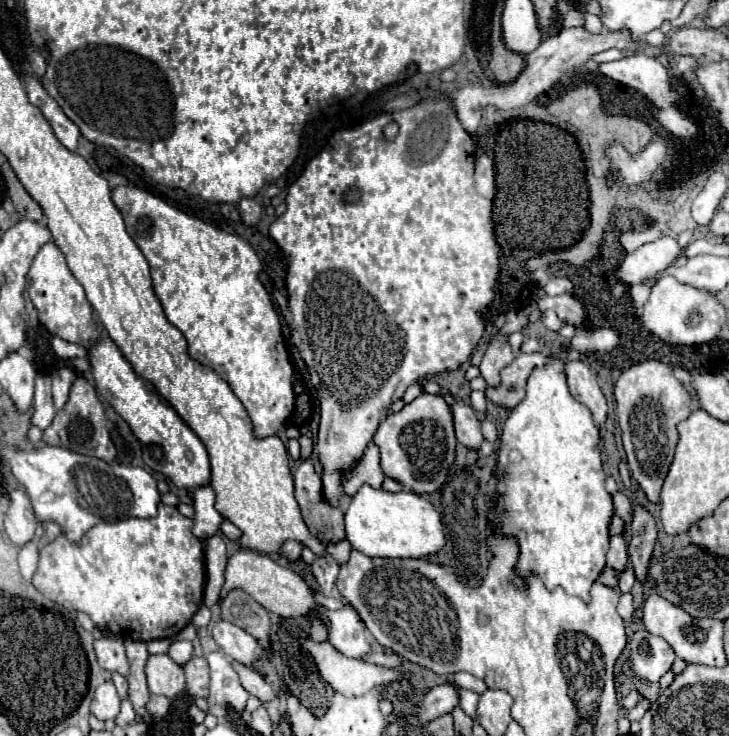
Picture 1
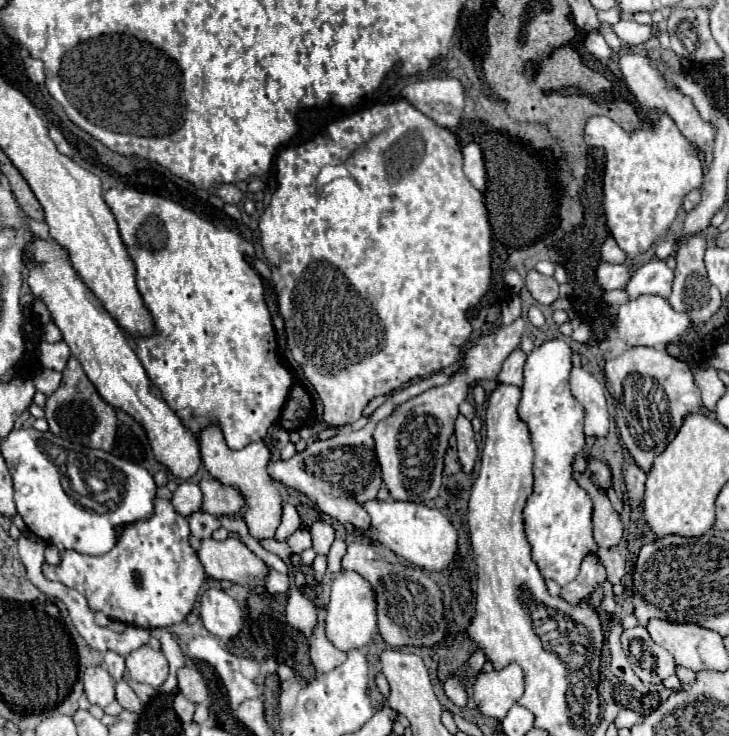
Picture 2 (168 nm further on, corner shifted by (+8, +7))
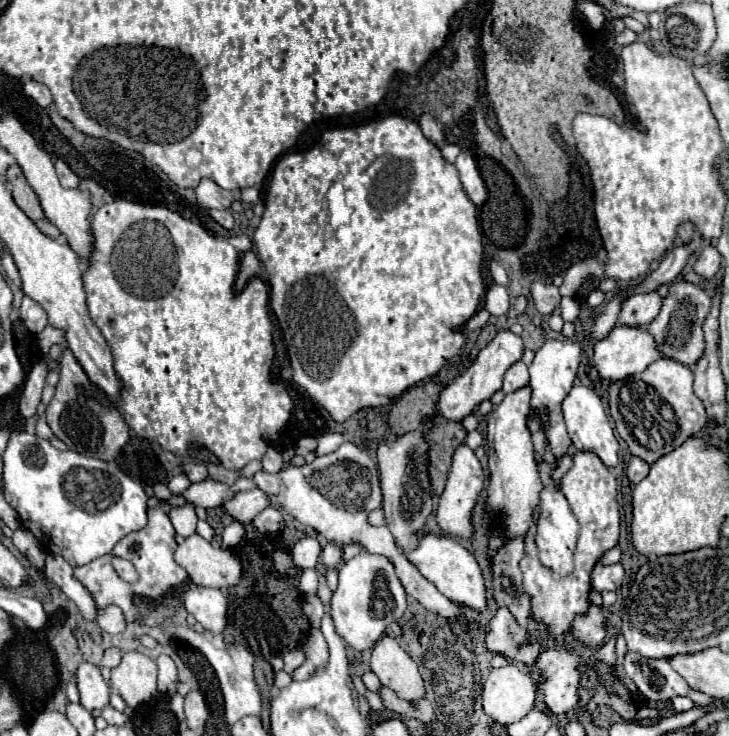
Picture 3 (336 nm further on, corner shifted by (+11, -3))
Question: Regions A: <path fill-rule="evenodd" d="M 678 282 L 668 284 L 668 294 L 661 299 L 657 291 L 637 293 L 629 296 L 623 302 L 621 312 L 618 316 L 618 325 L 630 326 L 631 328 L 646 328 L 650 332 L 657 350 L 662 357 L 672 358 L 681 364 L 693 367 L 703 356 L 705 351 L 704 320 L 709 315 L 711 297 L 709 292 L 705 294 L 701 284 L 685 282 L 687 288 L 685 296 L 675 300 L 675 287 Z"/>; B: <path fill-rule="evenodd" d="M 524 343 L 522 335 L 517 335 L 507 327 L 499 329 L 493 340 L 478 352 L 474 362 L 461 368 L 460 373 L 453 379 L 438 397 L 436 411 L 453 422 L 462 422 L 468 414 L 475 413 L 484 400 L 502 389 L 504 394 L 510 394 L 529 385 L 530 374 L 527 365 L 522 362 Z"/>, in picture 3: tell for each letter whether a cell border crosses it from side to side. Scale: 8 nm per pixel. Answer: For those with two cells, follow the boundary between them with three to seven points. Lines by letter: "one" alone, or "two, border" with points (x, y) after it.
A: two, border (663, 299), (656, 315), (646, 327)
B: two, border (520, 360), (517, 360), (505, 372), (501, 383), (502, 388)

